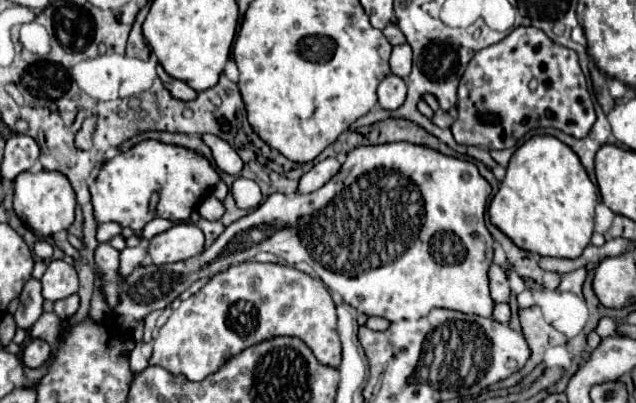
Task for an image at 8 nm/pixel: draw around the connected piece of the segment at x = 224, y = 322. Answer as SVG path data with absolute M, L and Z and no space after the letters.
M243 262L215 274L197 294L183 300L181 306L171 312L169 320L159 328L159 334L153 340L153 356L149 364L161 366L171 374L183 374L191 382L199 382L219 370L223 362L227 362L241 350L273 336L297 336L313 350L315 358L321 364L339 368L341 340L337 336L337 314L333 298L323 282L293 266Z

